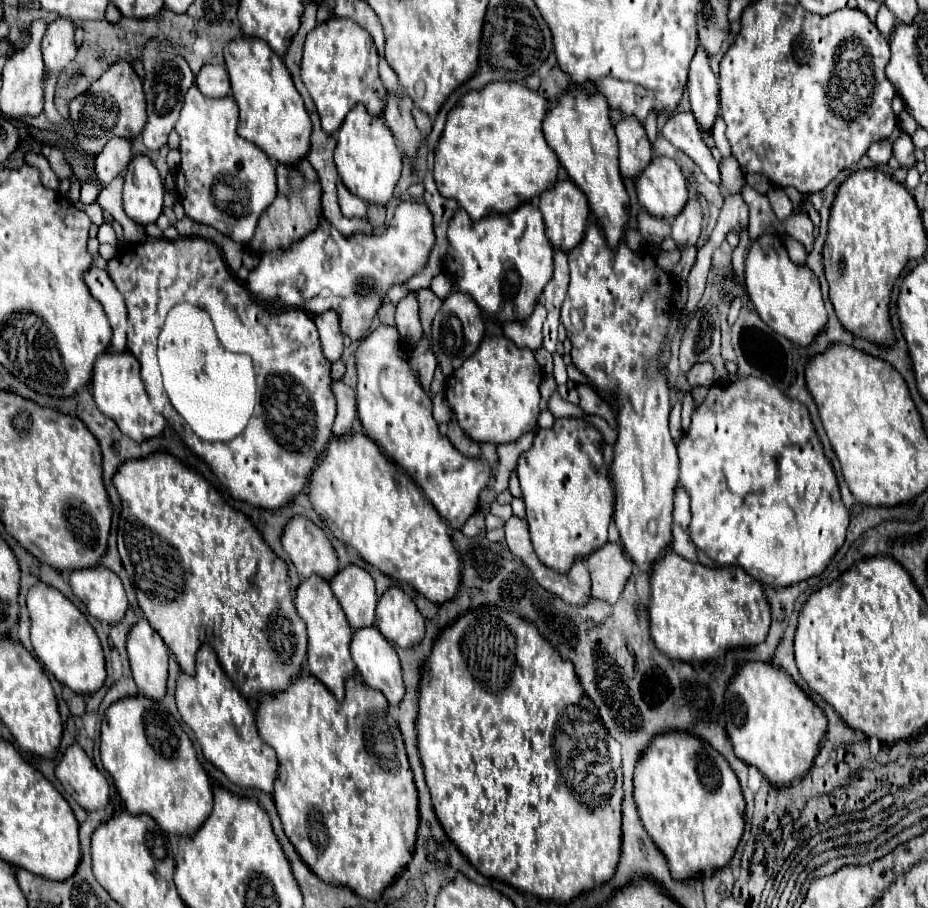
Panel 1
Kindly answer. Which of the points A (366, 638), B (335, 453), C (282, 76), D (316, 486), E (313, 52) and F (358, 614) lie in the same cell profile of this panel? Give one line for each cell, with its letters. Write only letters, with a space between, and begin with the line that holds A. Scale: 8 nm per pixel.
A
B D
C
E
F

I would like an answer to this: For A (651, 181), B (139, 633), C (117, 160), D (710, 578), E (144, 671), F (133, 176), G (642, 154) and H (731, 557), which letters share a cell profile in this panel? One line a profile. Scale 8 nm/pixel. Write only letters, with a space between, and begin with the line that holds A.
A
B E
C
D
F
G
H

